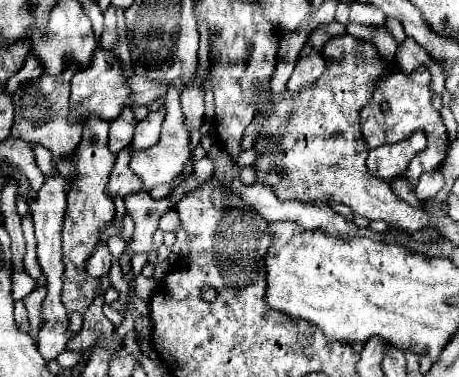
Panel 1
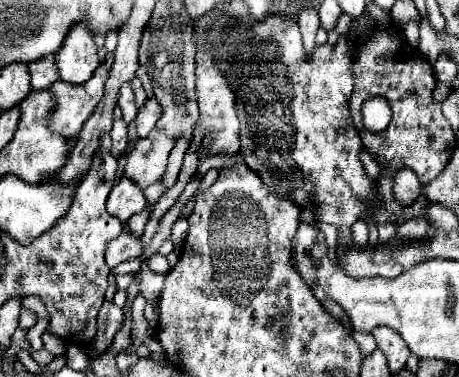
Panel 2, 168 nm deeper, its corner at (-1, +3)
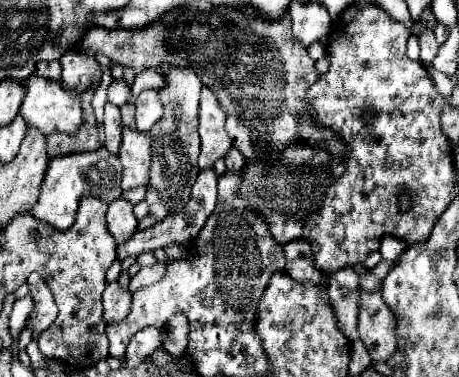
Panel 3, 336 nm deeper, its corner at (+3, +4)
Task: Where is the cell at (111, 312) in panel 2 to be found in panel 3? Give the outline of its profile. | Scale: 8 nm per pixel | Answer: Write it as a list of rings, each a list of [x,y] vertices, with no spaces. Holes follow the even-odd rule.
[[[108,283],[102,293],[104,303],[104,321],[118,323],[130,313],[130,293],[126,289],[120,289],[118,283]]]

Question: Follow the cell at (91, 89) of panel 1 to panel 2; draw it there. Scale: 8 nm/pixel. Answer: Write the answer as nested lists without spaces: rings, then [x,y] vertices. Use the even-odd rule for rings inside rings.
[[[102,66],[84,84],[66,84],[62,80],[56,80],[48,88],[54,104],[48,128],[64,138],[78,136],[84,122],[94,114],[102,98],[102,88],[106,80],[108,80],[108,70]]]

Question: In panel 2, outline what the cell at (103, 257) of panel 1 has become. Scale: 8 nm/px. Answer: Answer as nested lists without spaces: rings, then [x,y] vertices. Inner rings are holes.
[[[124,228],[122,234],[114,238],[106,248],[106,264],[110,268],[116,268],[120,262],[140,258],[140,256],[142,256],[142,240],[130,234],[128,228]]]

